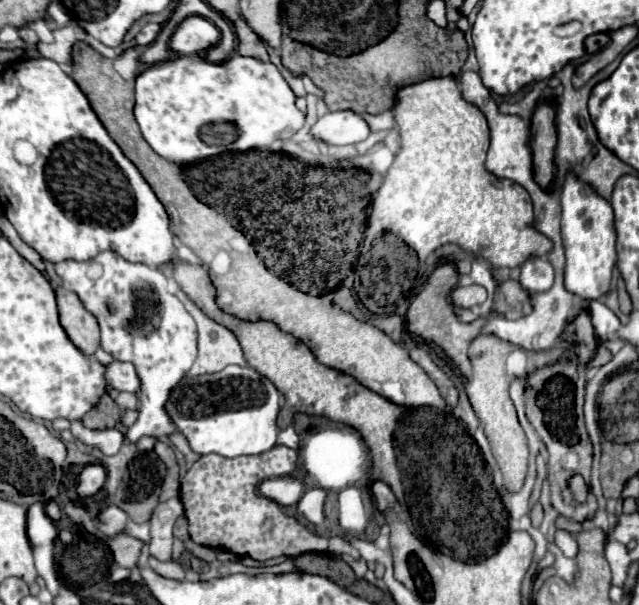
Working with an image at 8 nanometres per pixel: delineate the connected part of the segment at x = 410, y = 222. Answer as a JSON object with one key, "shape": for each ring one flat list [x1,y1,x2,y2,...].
{"shape":[[454,75,402,87,396,93,392,113,402,137,402,145,384,177,382,187,378,189,378,197,374,195,372,199,372,212,362,246,364,251,368,251,384,231,400,235,418,253,420,263,424,263,434,249,446,243,460,245,472,255,490,261,492,267,508,269,518,267,528,257,544,257,552,251,554,245,550,239,546,239,546,235,540,231,534,231,534,207,530,203,530,193,509,179,498,179,484,167,490,145,488,121,476,105,462,99]]}

